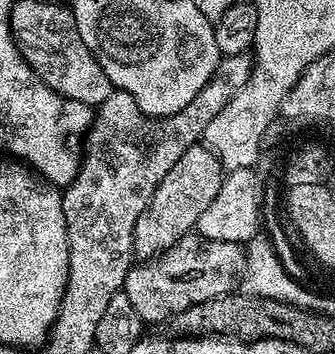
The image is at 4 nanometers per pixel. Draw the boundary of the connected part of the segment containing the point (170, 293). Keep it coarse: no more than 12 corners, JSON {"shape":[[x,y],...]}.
{"shape":[[196,234],[134,263],[123,291],[146,325],[227,296],[240,244]]}

